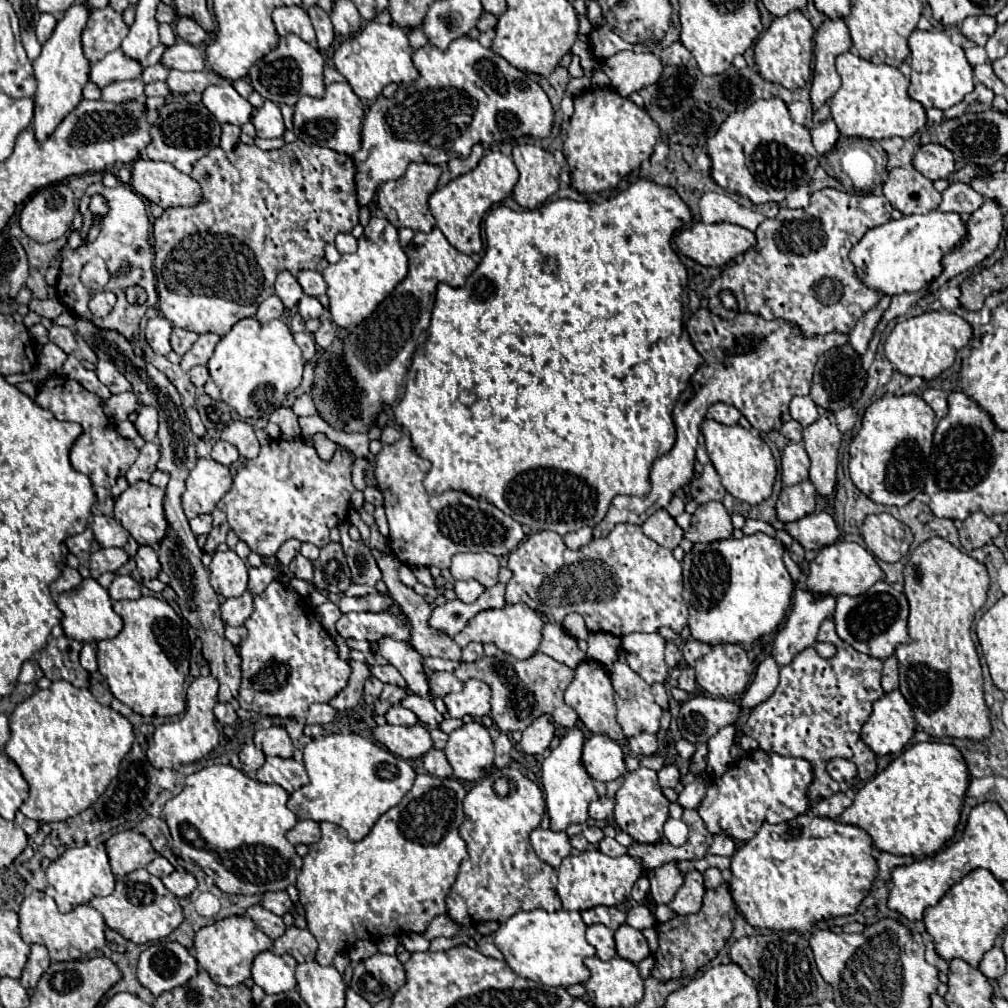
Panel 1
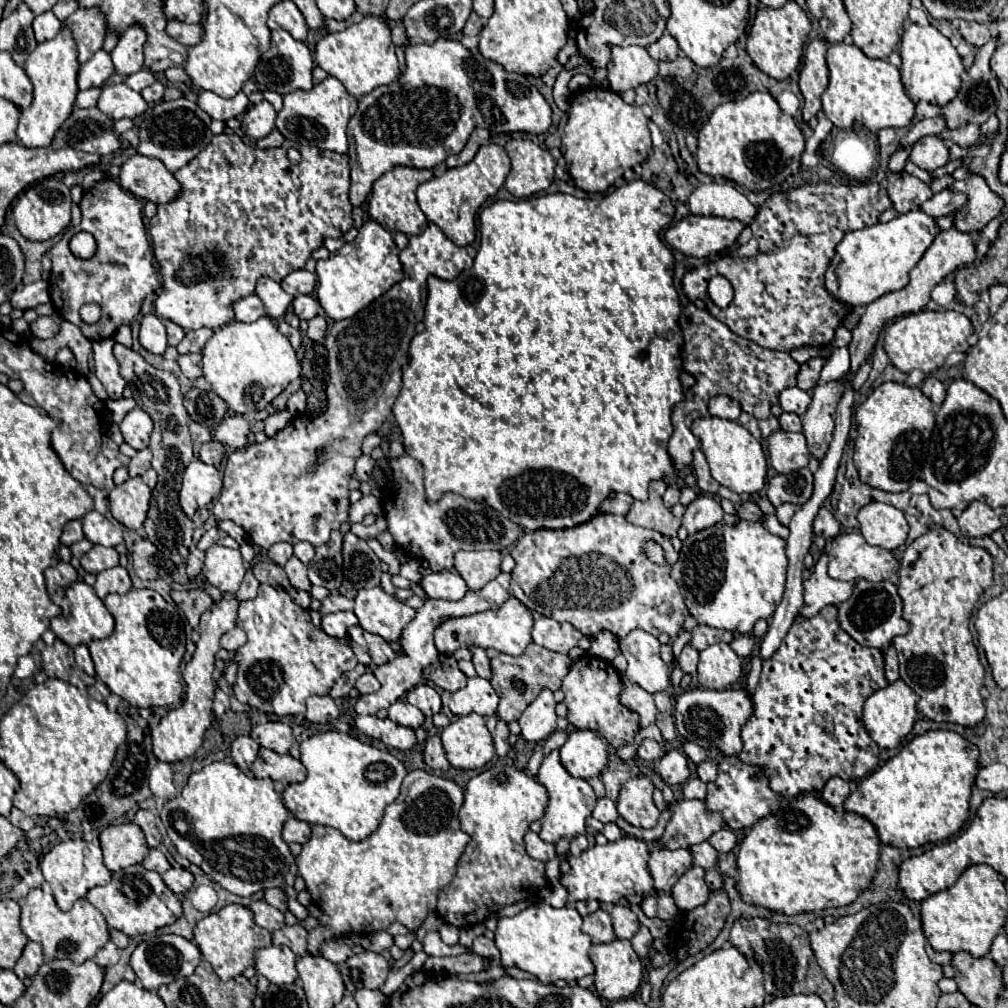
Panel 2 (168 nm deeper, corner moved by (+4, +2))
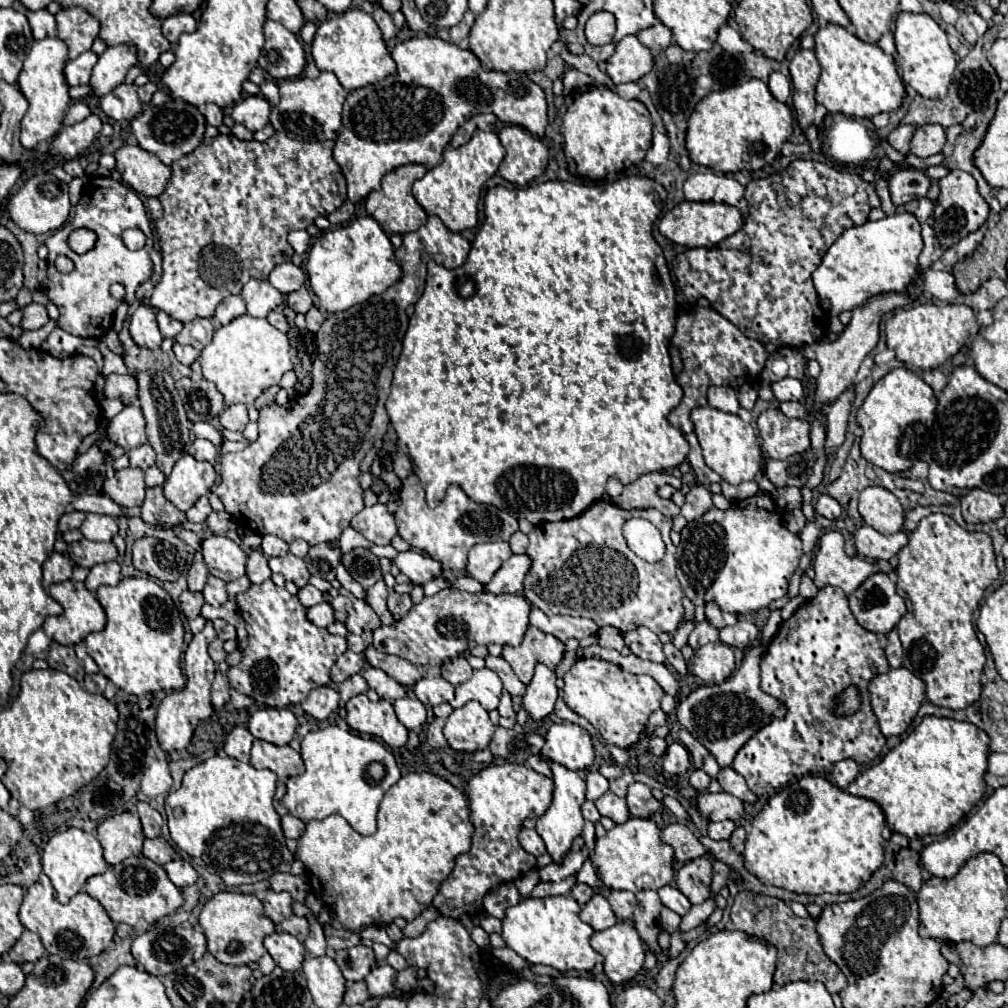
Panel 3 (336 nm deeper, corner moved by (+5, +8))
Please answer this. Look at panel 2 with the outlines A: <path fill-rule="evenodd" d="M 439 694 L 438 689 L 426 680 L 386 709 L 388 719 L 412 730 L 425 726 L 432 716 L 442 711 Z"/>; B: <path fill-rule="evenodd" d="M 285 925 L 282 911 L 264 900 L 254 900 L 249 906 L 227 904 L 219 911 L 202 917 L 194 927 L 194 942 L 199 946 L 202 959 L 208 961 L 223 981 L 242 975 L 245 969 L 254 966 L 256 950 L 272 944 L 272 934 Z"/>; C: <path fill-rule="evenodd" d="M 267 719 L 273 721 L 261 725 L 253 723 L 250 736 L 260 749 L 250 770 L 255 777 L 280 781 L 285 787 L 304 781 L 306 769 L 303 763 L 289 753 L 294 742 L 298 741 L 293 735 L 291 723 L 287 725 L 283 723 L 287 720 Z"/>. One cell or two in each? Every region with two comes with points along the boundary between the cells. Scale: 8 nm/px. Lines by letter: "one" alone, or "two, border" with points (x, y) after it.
A: two, border (404, 697), (410, 704), (420, 710), (427, 721)
B: two, border (248, 906), (253, 914), (253, 919), (272, 933)
C: two, border (260, 747), (270, 748), (280, 753), (288, 753)

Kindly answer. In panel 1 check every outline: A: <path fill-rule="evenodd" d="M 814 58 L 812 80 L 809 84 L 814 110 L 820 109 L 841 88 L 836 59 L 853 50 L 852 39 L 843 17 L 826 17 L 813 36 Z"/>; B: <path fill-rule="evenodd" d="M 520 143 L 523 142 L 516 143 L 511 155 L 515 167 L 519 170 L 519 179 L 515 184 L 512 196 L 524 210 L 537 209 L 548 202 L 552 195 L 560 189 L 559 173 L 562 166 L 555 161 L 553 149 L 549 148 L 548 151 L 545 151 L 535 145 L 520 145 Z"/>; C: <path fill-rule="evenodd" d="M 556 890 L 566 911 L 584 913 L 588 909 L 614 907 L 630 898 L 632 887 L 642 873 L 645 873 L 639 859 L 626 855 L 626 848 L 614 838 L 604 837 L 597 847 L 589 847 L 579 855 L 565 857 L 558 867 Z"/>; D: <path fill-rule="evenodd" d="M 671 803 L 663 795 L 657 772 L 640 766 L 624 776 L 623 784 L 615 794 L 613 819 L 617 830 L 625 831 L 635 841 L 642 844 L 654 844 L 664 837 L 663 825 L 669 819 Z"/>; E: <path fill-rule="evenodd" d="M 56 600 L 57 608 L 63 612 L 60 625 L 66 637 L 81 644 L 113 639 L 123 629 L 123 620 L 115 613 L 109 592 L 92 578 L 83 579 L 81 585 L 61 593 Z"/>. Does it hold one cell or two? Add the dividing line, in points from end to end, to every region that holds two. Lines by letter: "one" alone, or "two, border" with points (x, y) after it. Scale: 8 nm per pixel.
A: one
B: one
C: two, border (598, 847), (601, 852), (609, 856), (614, 857), (625, 854)
D: one
E: one

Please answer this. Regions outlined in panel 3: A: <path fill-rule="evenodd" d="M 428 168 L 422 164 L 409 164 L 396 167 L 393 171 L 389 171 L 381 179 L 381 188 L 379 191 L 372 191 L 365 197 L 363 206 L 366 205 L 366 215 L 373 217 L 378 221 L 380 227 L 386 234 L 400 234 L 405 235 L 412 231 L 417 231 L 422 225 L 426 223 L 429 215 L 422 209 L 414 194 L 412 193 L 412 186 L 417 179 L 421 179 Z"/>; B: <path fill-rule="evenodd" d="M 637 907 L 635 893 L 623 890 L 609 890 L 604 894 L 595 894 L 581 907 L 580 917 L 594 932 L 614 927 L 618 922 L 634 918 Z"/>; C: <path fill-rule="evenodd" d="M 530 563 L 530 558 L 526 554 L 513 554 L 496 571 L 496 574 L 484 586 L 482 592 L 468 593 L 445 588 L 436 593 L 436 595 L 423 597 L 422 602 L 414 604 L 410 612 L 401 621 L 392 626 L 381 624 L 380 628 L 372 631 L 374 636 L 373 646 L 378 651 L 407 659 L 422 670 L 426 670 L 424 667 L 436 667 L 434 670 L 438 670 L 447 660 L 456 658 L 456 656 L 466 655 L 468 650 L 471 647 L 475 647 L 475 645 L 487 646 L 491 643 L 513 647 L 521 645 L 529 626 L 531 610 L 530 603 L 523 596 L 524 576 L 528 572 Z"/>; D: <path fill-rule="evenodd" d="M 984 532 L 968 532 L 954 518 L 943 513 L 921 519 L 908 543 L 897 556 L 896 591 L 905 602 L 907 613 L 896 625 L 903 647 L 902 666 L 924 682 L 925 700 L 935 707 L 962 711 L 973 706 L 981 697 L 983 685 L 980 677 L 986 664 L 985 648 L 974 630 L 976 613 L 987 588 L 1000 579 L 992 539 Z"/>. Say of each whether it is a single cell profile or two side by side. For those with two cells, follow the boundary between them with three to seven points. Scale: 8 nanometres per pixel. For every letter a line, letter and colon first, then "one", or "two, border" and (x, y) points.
A: one
B: two, border (606, 895), (609, 907), (619, 921)
C: two, border (483, 590), (493, 594), (504, 592), (522, 594)
D: one

